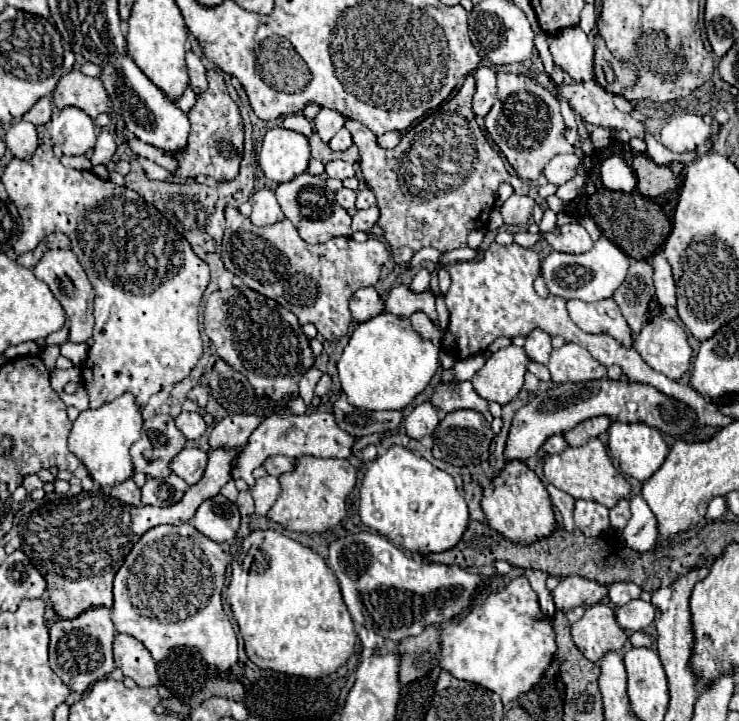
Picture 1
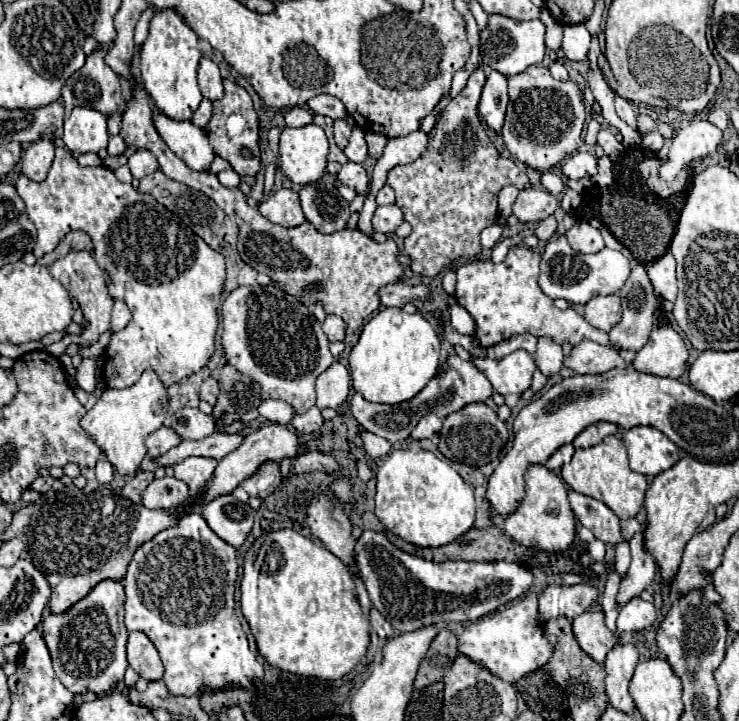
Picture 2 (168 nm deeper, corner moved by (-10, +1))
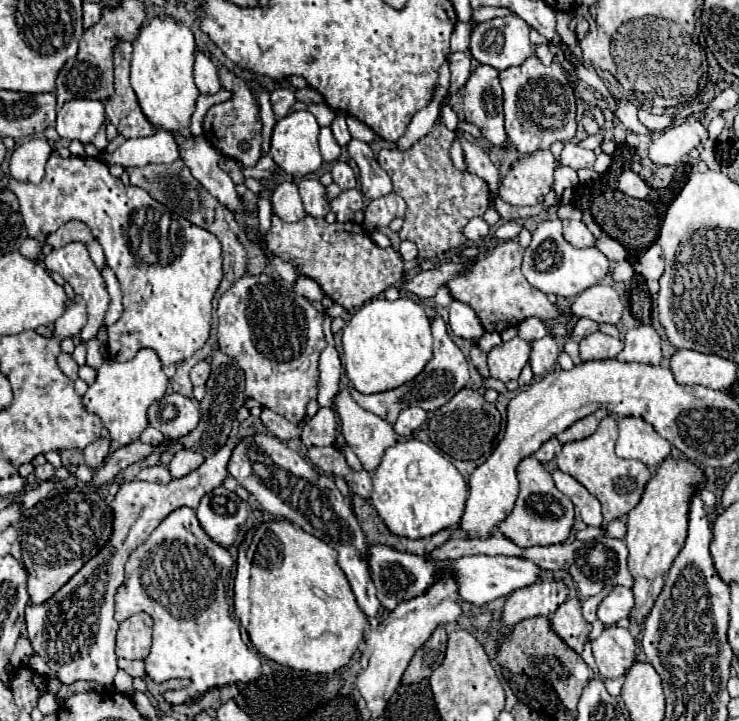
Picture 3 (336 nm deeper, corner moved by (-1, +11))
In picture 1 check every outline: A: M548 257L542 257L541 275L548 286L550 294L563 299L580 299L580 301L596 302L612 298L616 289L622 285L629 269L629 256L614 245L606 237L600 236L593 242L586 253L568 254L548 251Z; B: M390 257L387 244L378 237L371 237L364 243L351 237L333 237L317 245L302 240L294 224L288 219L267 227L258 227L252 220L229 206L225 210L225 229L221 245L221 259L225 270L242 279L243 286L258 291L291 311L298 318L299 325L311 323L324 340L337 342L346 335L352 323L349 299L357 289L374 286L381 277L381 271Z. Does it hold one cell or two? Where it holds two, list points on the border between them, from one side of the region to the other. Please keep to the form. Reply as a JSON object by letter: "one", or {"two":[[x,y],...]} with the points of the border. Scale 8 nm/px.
{"A":"one","B":"one"}

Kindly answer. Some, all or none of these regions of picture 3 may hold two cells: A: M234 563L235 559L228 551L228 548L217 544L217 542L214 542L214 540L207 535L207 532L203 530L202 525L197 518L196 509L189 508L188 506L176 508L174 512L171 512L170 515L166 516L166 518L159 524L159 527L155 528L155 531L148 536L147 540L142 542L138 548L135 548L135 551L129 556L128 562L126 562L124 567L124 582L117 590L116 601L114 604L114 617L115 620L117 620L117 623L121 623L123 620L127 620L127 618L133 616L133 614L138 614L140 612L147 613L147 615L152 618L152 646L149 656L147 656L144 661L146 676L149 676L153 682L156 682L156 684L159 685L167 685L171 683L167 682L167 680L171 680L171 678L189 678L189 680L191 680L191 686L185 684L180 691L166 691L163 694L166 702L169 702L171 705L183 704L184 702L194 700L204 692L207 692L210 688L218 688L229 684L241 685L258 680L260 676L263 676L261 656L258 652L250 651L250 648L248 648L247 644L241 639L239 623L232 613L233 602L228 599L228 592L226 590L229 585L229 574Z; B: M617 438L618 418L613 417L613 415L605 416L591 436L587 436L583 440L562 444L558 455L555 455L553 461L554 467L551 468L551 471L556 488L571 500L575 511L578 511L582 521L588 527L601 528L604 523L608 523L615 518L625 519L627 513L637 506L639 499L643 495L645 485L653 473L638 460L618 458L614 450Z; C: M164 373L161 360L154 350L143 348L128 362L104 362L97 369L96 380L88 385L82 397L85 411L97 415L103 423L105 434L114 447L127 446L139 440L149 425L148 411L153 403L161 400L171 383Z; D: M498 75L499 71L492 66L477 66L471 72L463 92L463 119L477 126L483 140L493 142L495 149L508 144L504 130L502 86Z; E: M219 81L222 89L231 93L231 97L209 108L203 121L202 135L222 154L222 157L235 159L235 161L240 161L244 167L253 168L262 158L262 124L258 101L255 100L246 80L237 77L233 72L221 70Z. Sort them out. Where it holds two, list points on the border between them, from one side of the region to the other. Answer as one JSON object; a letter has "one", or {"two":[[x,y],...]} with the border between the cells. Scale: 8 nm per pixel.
{"A":"one","B":{"two":[[553,467],[574,477],[598,501],[604,522]]},"C":"one","D":"one","E":"one"}

